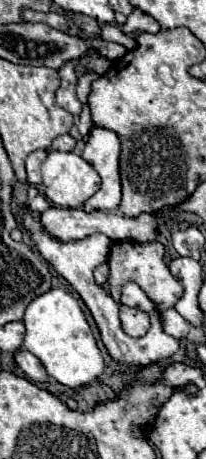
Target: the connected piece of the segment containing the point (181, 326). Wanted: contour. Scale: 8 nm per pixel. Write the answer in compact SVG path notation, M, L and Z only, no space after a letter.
M175 309L163 311L161 323L163 323L163 331L175 339L185 339L189 333L189 323Z

